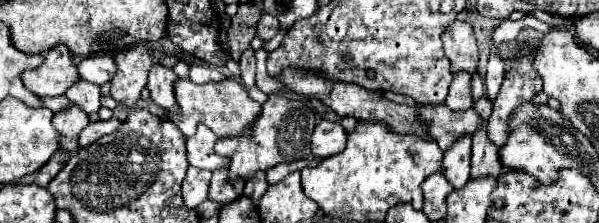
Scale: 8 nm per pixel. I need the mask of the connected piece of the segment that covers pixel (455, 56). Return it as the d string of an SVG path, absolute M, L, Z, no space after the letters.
M454 21L444 29L442 35L446 57L450 59L452 73L468 71L474 73L478 69L478 43L474 37L474 29L466 21Z

